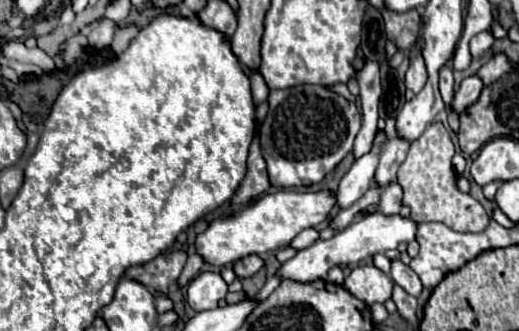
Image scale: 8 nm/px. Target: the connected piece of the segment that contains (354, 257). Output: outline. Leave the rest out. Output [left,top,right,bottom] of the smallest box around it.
[278,212,418,280]

